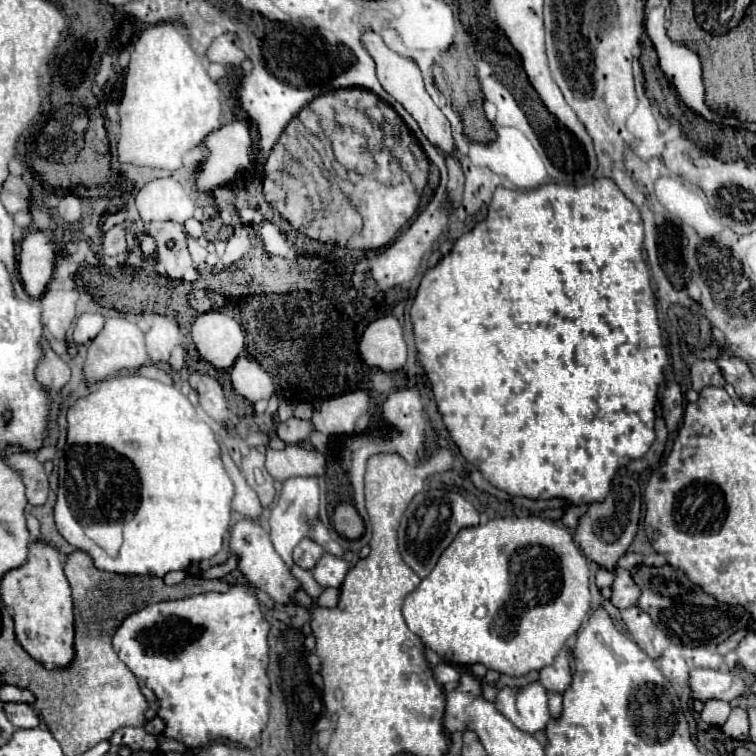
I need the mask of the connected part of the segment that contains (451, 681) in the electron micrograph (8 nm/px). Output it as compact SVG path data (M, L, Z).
M440 662L434 668L434 678L444 688L444 692L452 692L454 688L458 688L458 676L460 676L460 670L446 662Z

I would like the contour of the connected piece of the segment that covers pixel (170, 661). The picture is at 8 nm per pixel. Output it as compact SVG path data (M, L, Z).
M234 584L230 586L228 592L220 594L220 592L206 592L206 594L198 594L198 596L190 596L184 598L184 602L158 602L152 606L146 606L134 614L130 614L122 626L116 630L114 634L114 650L120 656L120 660L134 672L136 678L146 678L144 684L154 690L154 694L158 696L160 702L160 718L164 720L166 728L164 728L164 736L172 738L176 742L186 744L188 748L202 748L208 744L214 744L218 740L230 740L234 744L240 744L244 748L256 748L260 746L260 734L266 728L268 722L268 708L270 708L270 680L266 674L268 668L268 632L270 632L270 624L264 620L262 608L258 598L250 592L248 584Z

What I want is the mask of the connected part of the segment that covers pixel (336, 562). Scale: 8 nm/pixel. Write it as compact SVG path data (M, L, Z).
M324 554L322 560L318 560L318 564L312 568L312 576L322 588L328 588L328 586L338 588L344 580L346 572L348 572L348 562L344 558L336 558L332 554Z

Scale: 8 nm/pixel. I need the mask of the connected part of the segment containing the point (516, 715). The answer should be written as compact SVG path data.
M540 682L522 686L520 692L506 686L498 692L494 704L498 704L498 712L502 712L502 716L506 716L518 730L528 730L530 734L544 730L550 722L548 692Z

